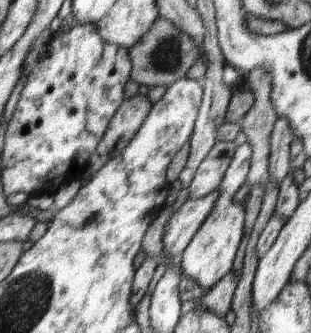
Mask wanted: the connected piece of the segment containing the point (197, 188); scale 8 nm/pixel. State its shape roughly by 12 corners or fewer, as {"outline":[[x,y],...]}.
{"outline":[[214,145],[197,167],[187,199],[219,187],[236,148]]}

